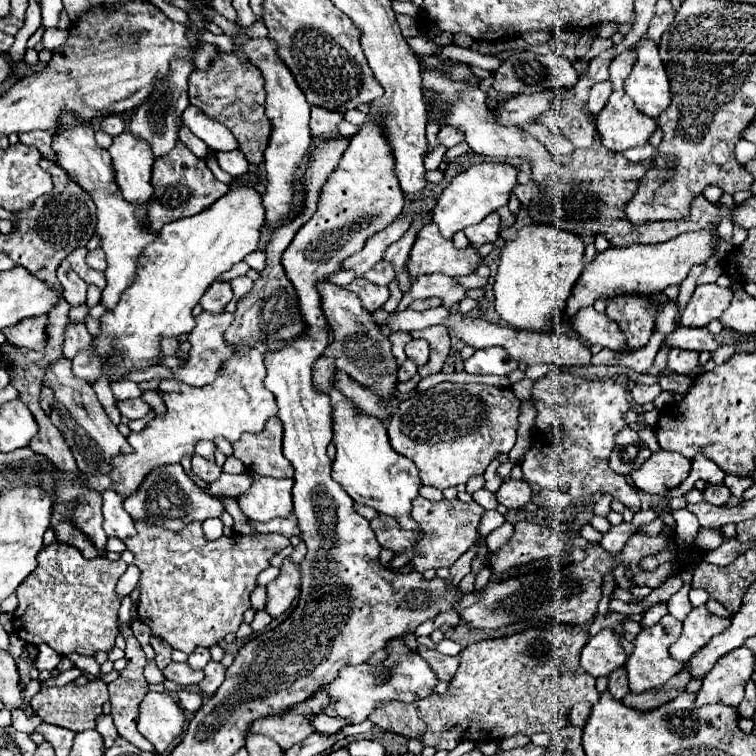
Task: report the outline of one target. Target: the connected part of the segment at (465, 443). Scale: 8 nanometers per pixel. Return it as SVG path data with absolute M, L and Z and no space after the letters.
M441 382L425 392L417 392L413 398L403 400L397 412L391 416L387 432L391 446L397 454L409 458L419 468L421 484L445 490L449 486L467 484L473 476L481 476L485 468L499 456L507 454L515 444L517 416L521 400L511 392L511 388L495 388L487 384L453 384Z

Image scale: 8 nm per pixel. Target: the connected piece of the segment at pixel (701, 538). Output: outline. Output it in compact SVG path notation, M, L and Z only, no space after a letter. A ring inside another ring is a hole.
M701 528L699 536L695 538L695 544L699 544L699 548L711 548L711 550L721 546L723 542L725 542L725 536L721 534L719 528Z

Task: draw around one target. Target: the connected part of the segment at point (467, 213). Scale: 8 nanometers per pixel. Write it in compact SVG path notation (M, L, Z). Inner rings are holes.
M477 162L457 174L451 184L443 190L437 206L433 208L433 222L439 226L439 232L445 238L451 238L455 232L481 222L487 214L495 212L501 206L507 206L511 190L517 184L519 168L511 164L497 164L497 162Z

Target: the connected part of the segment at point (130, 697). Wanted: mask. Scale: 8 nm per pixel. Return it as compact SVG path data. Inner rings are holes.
M119 620L119 626L121 626L121 634L123 634L123 638L125 638L125 642L127 642L127 648L125 648L127 666L125 666L125 670L119 674L119 678L109 684L109 700L111 700L111 706L113 706L111 716L113 716L113 722L115 722L117 730L119 730L119 734L121 734L125 740L129 740L131 744L135 744L135 746L141 748L141 750L155 752L155 748L151 746L151 742L147 742L147 740L139 734L139 730L137 730L139 706L141 706L145 694L149 692L149 684L147 684L147 680L143 678L143 668L145 668L145 664L147 664L147 658L145 658L145 654L143 654L143 650L141 650L141 644L139 644L137 638L133 636L131 628L129 628L127 624L123 624L121 620Z

